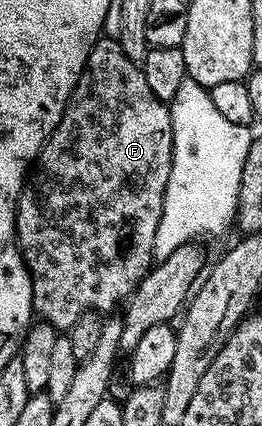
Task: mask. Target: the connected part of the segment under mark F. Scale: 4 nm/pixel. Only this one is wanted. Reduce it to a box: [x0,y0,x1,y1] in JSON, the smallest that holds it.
[16,35,172,331]

